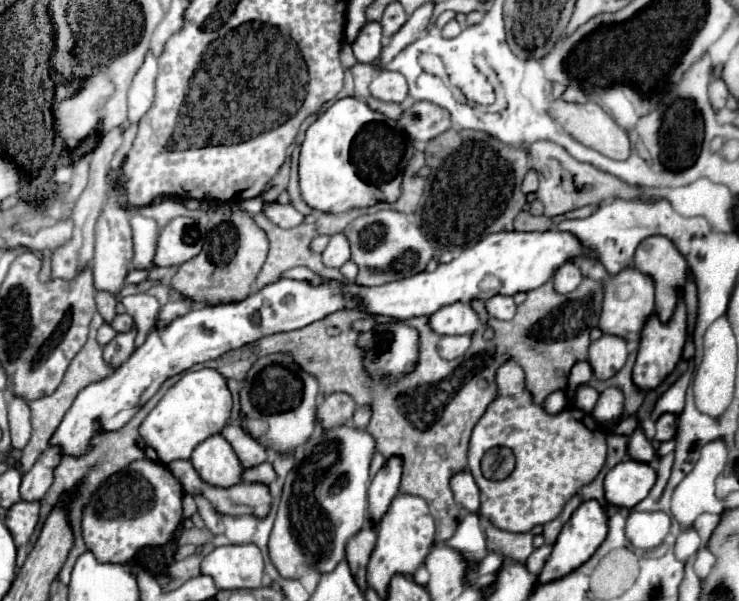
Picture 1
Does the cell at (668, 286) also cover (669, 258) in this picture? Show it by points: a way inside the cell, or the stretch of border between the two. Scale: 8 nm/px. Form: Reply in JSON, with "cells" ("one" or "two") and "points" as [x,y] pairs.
{"cells":"one","points":[[670,272]]}

